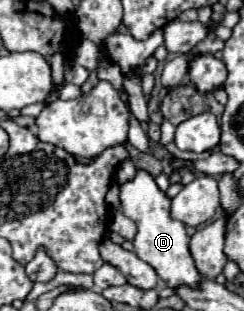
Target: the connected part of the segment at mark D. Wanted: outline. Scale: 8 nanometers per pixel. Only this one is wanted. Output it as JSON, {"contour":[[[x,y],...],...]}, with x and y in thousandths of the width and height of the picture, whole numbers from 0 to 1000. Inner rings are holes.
{"contour":[[[570,543],[537,582],[488,595],[488,640],[496,640],[496,685],[545,704],[561,723],[561,756],[545,768],[561,826],[602,839],[693,923],[725,923],[750,910],[799,923],[824,904],[824,884],[775,814],[775,762],[758,749],[758,723],[701,704],[693,685],[701,640],[643,601],[635,569]]]}

